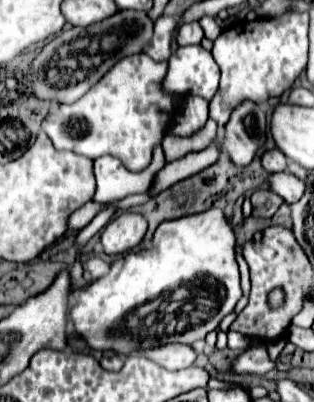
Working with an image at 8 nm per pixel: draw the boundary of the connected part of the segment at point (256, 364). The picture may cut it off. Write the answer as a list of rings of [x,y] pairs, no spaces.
[[[252,344],[248,350],[244,350],[244,354],[240,354],[234,360],[234,366],[232,366],[232,370],[238,374],[250,372],[258,376],[264,376],[272,368],[276,368],[276,362],[268,358],[268,350],[264,344]]]

